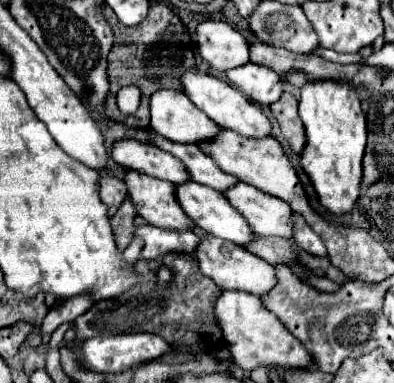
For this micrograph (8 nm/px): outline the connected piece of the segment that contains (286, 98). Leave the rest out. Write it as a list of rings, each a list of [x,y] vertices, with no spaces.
[[[288,91],[276,101],[270,105],[270,111],[272,115],[276,117],[280,129],[282,129],[282,135],[288,139],[290,143],[290,149],[294,153],[300,153],[304,149],[304,143],[306,143],[306,135],[304,135],[304,127],[302,127],[302,121],[298,117],[298,101],[296,97],[292,97]]]

